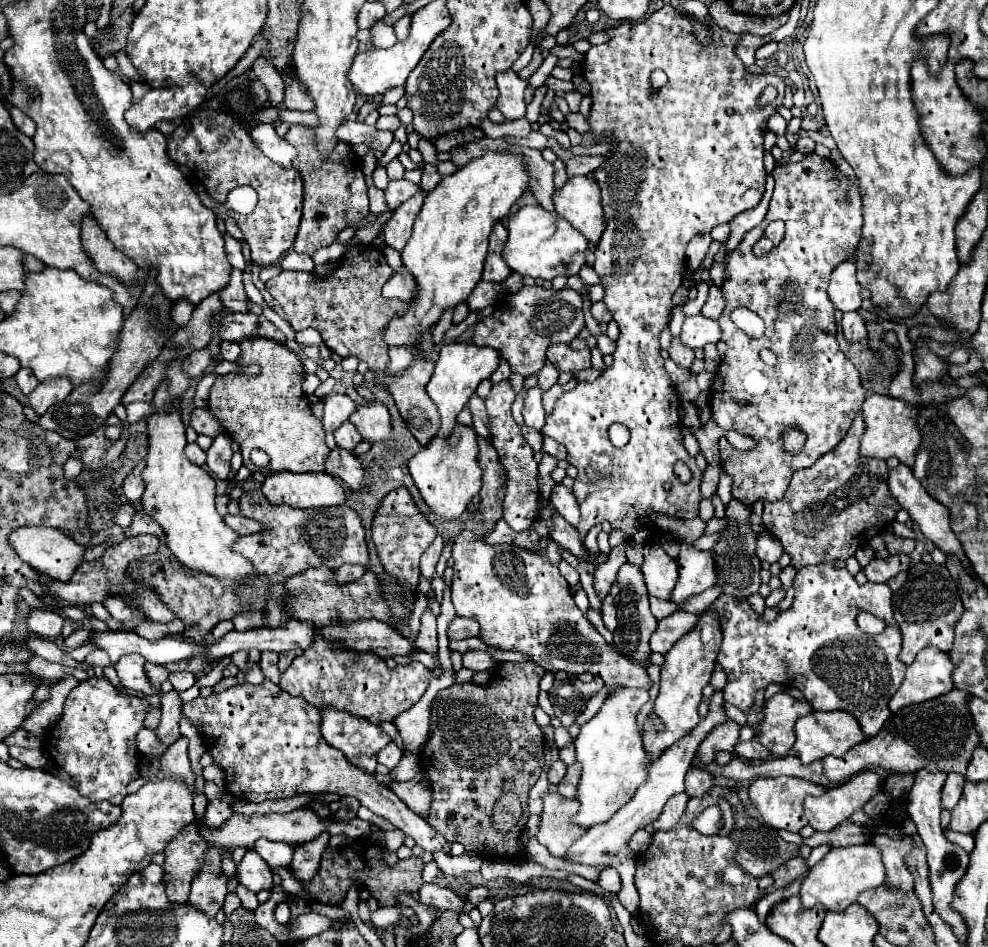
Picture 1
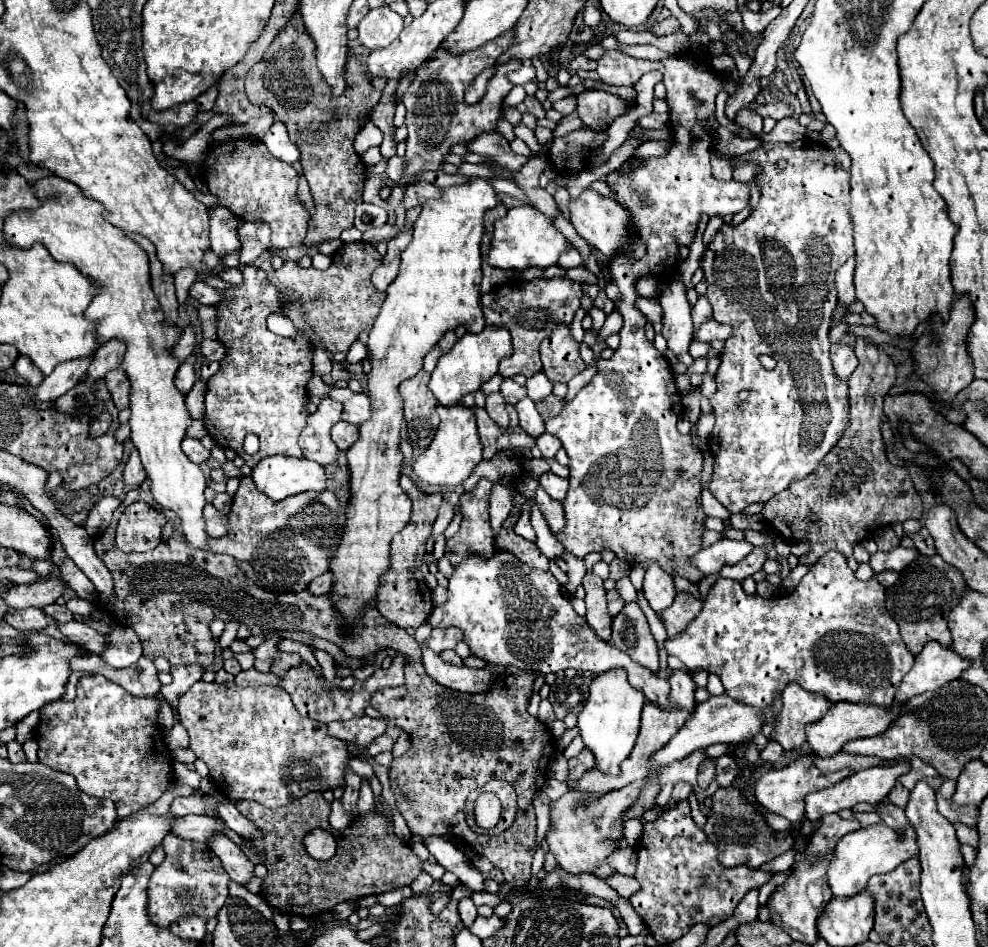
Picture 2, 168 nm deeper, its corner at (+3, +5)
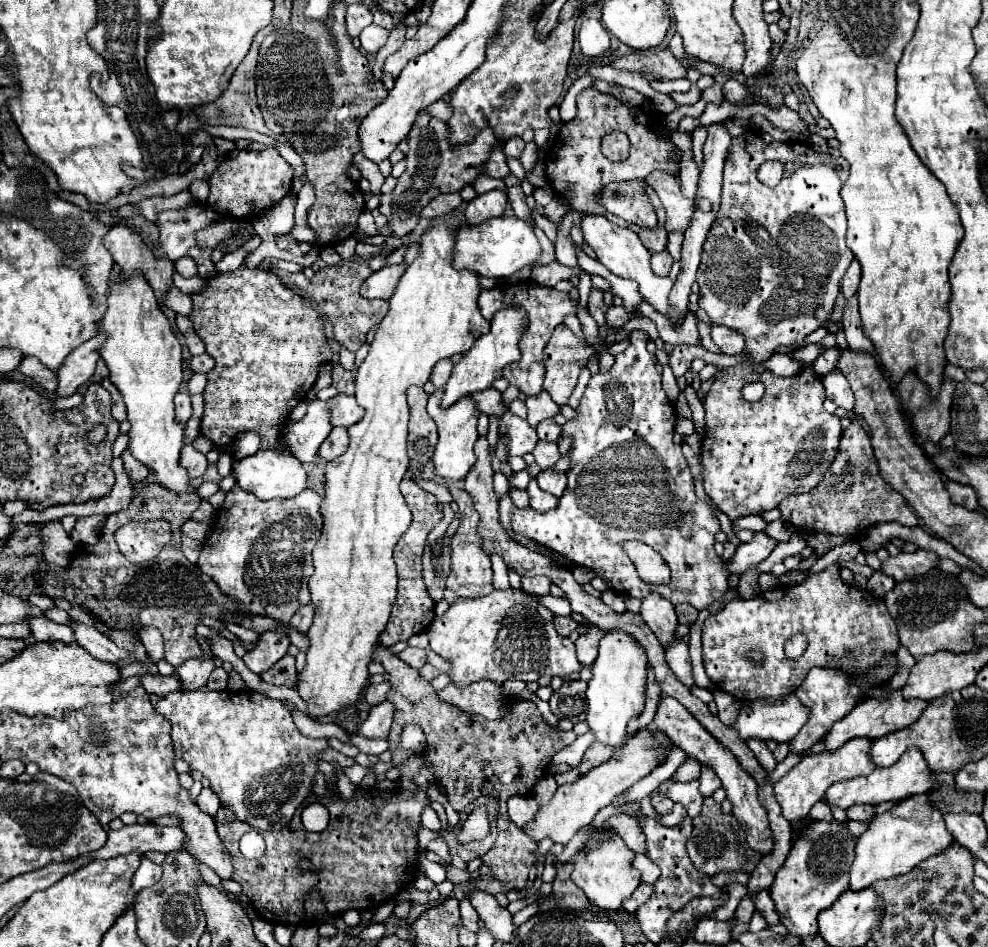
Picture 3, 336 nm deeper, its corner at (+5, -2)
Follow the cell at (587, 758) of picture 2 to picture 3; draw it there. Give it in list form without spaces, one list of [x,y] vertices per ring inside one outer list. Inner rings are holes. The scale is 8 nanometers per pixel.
[[[593,742],[593,744],[587,748],[587,752],[585,752],[585,756],[583,756],[581,764],[579,764],[579,772],[581,772],[581,774],[589,772],[591,768],[595,768],[595,766],[603,764],[605,760],[609,760],[611,754],[613,754],[613,748],[605,746],[605,744],[599,744],[599,742]]]

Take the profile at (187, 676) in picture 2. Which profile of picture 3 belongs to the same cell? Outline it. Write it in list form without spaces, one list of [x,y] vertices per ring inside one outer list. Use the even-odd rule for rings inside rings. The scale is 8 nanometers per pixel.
[[[205,656],[201,660],[187,660],[179,668],[175,668],[175,676],[181,680],[181,690],[199,690],[207,684],[213,668],[213,656]]]

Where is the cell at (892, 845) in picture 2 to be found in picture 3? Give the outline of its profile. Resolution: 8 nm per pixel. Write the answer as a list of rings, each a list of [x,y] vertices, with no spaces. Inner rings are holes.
[[[925,794],[905,798],[895,808],[887,810],[885,814],[879,814],[857,838],[855,860],[849,872],[849,886],[851,890],[863,890],[869,888],[875,880],[907,874],[919,862],[945,850],[951,842],[953,836],[947,832],[941,812],[931,806]]]

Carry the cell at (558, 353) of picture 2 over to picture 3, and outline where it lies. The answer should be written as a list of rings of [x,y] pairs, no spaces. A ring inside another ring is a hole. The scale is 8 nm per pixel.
[[[559,324],[553,330],[553,336],[545,346],[545,390],[551,394],[553,402],[559,406],[567,404],[581,368],[593,354],[595,348],[579,340],[565,324]]]

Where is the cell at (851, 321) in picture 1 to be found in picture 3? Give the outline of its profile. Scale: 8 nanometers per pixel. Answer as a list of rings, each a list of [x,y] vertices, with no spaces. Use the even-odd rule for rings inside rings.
[[[835,368],[823,376],[823,386],[827,392],[827,398],[833,400],[839,408],[845,410],[853,410],[853,390],[849,388],[845,376],[841,376],[841,372],[835,372]]]

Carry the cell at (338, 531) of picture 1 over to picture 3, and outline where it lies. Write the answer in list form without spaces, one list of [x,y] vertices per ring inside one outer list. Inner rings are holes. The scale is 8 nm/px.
[[[233,486],[227,492],[227,498],[223,506],[217,510],[215,530],[205,540],[203,550],[199,554],[199,568],[209,574],[219,588],[237,598],[241,604],[241,612],[245,614],[263,614],[271,616],[283,622],[289,622],[291,616],[297,612],[299,606],[303,606],[307,600],[311,600],[311,592],[307,588],[307,582],[311,578],[311,552],[317,546],[317,540],[321,536],[323,528],[323,516],[319,512],[323,498],[313,492],[305,490],[299,496],[287,498],[287,500],[259,500],[253,496],[253,492],[245,492],[241,486]]]

